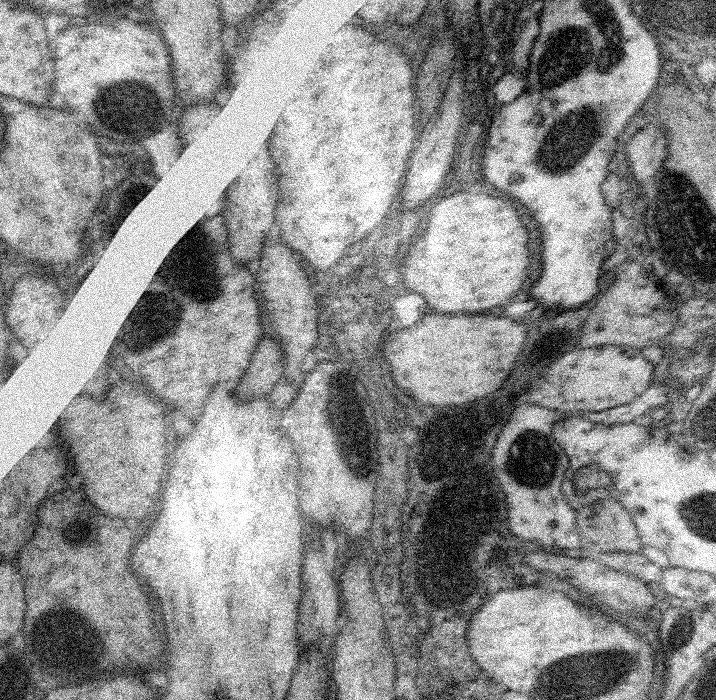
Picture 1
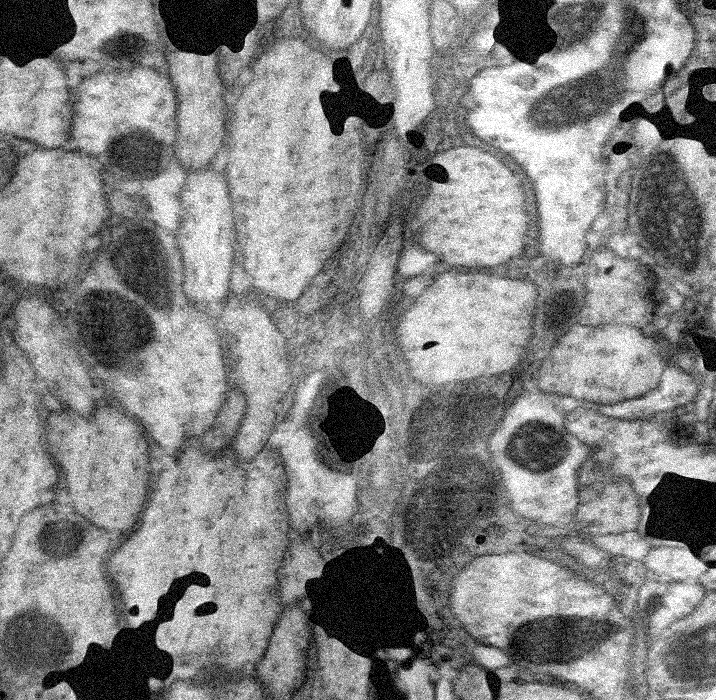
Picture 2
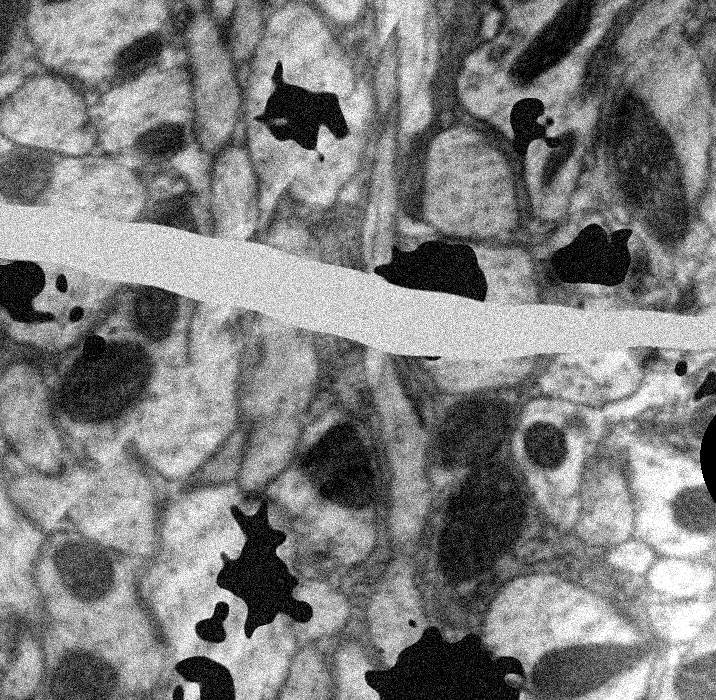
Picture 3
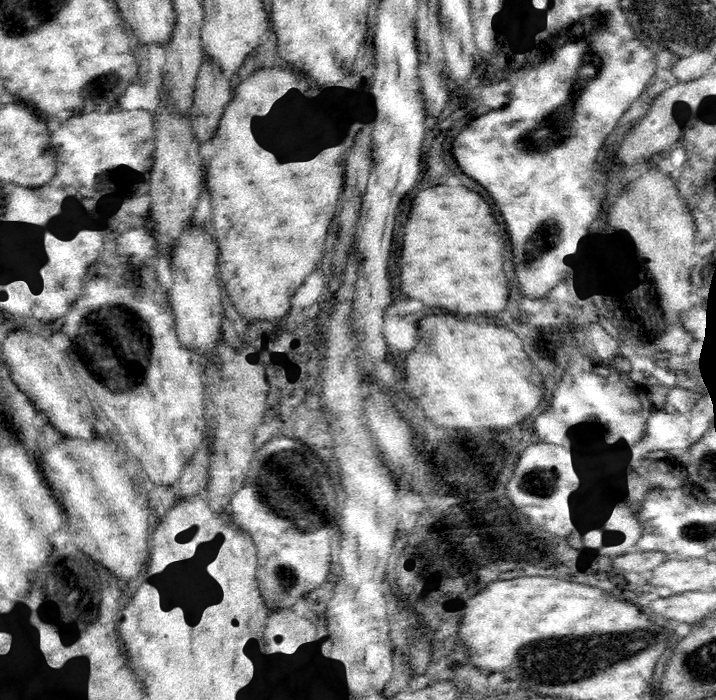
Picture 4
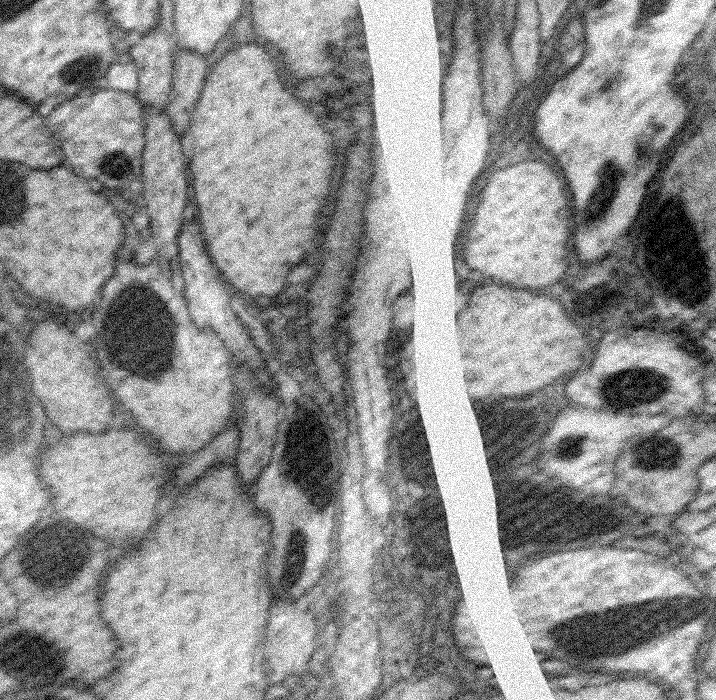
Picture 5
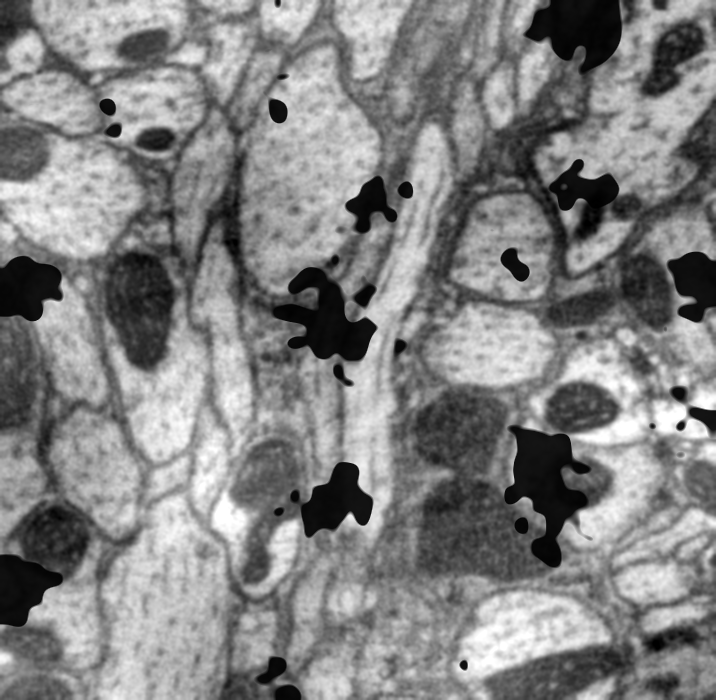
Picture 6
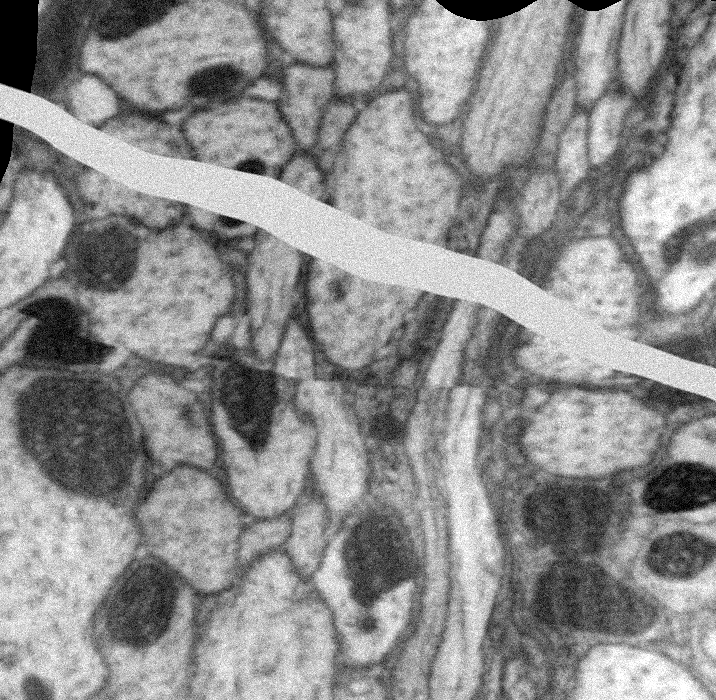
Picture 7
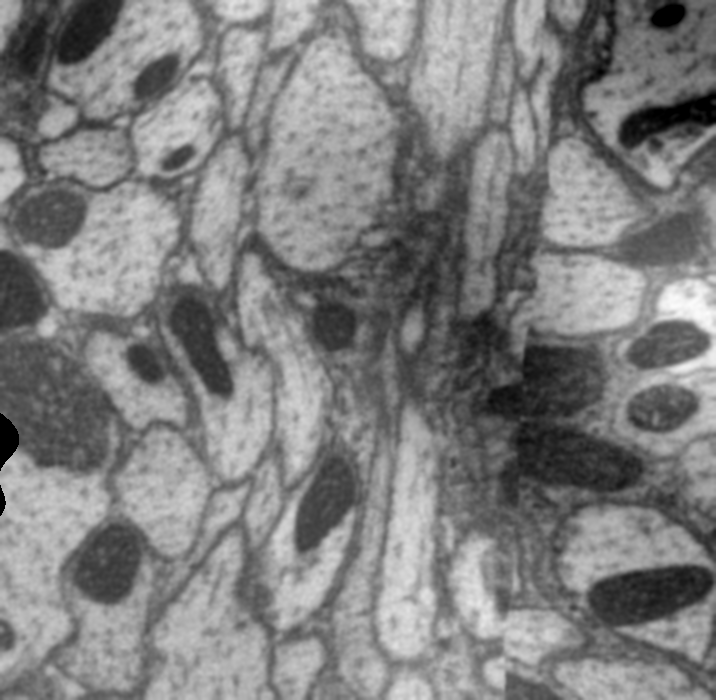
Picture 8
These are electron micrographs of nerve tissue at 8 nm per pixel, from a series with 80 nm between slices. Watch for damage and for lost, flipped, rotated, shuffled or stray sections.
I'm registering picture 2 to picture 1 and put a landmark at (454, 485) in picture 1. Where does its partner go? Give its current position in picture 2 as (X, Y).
(438, 467)

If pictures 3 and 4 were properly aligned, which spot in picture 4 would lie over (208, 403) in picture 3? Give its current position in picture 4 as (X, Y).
(181, 396)

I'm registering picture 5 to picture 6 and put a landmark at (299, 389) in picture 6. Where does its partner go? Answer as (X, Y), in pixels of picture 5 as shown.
(320, 383)

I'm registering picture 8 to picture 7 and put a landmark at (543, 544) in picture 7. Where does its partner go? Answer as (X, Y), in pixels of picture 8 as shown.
(487, 441)

